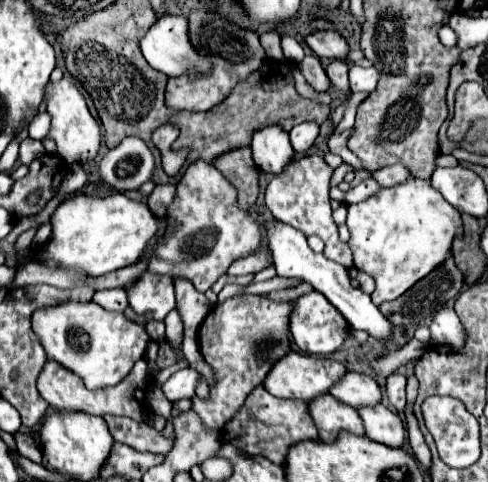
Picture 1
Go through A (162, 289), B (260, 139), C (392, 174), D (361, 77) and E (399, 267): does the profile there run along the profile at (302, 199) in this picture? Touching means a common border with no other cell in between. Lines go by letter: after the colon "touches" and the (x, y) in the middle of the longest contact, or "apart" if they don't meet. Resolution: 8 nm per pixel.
A: apart
B: touches (286, 167)
C: apart
D: apart
E: touches (351, 253)

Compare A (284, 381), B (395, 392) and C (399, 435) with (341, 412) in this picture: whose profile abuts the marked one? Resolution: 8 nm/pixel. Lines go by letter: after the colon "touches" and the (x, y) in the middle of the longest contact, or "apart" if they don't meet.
A: touches (319, 396)
B: apart
C: touches (362, 421)

